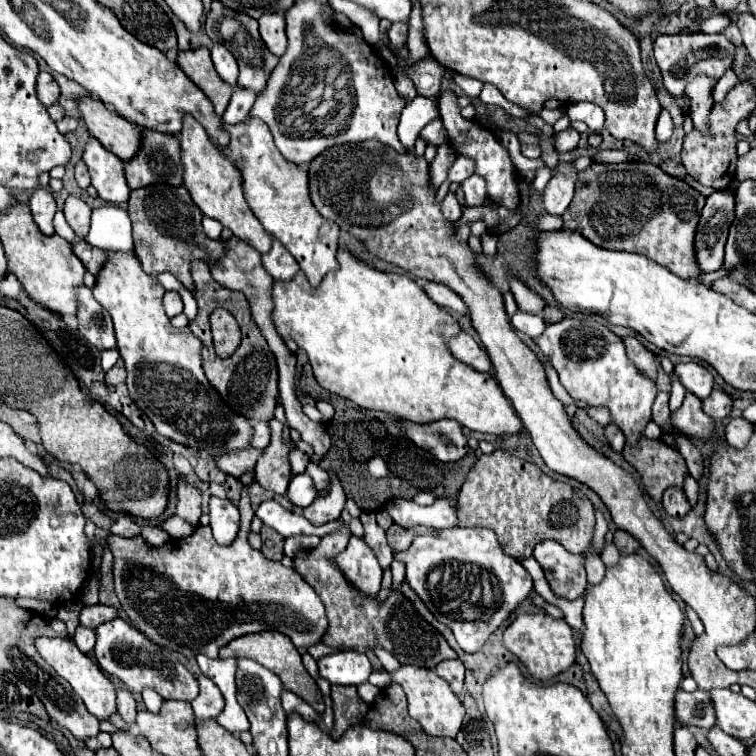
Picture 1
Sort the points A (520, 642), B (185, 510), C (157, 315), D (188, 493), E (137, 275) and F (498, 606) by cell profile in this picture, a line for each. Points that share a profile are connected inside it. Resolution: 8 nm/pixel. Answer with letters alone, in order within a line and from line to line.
A
B D
C E
F

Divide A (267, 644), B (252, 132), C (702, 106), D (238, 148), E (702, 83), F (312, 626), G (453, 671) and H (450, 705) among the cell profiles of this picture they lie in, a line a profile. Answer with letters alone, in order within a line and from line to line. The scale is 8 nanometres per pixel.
A
B D
C E
F
G
H

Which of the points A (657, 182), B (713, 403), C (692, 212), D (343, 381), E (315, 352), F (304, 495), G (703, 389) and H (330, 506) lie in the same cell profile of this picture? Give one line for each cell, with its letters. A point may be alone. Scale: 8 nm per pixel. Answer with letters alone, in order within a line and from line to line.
A C
B
D E
F
G
H

